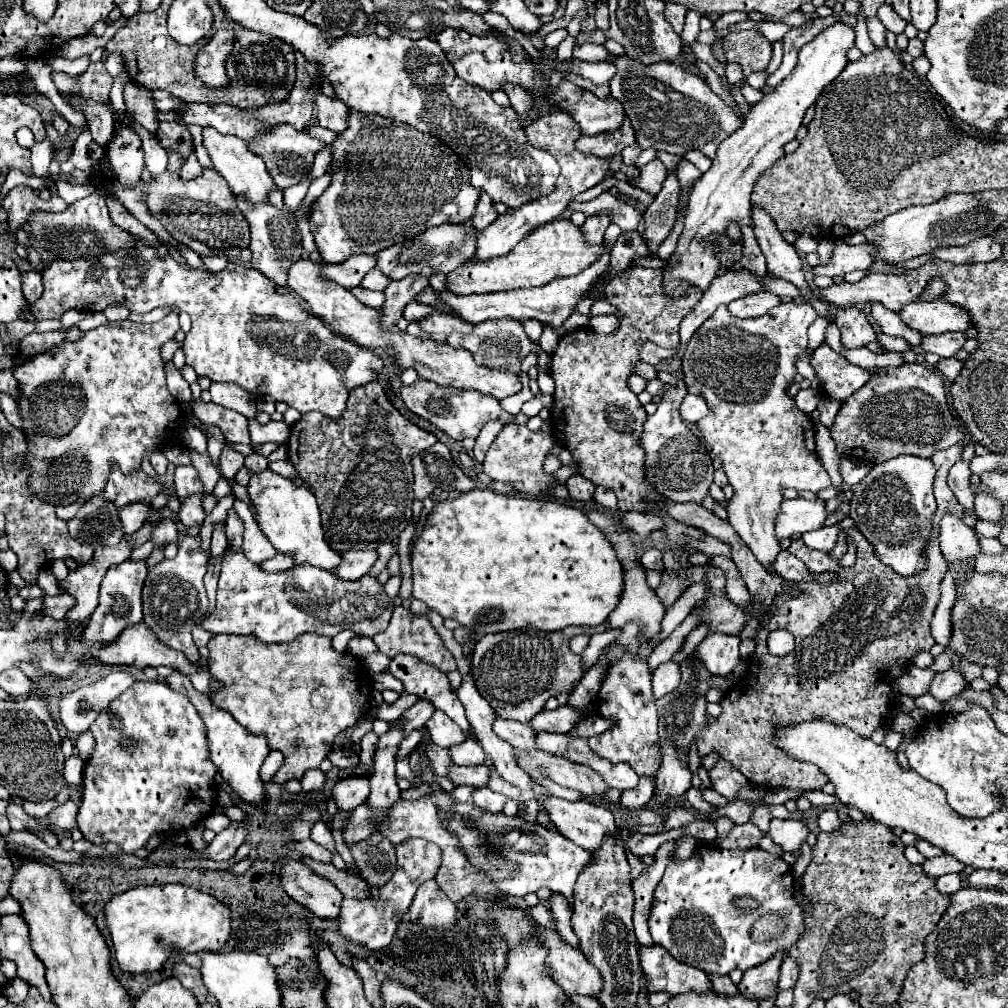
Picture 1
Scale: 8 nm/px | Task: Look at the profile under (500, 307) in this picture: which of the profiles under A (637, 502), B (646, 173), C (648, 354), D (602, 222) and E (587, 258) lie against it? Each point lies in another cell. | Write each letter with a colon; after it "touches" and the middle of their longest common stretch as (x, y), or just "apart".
A: touches (611, 281)
B: apart
C: apart
D: touches (604, 233)
E: touches (529, 287)

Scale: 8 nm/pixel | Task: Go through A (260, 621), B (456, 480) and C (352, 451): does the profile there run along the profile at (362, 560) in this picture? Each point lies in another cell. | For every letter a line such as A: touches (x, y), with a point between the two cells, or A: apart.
A: touches (345, 579)
B: apart
C: touches (359, 549)

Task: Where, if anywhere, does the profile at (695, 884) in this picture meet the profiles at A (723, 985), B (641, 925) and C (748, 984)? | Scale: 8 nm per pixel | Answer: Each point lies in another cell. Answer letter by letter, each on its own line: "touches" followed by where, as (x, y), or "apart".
A: touches (719, 973)
B: touches (653, 897)
C: touches (765, 961)

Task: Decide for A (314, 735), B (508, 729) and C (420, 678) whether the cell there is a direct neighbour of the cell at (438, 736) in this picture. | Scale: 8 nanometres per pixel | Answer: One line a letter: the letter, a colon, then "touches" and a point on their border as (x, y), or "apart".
A: apart
B: apart
C: touches (453, 720)

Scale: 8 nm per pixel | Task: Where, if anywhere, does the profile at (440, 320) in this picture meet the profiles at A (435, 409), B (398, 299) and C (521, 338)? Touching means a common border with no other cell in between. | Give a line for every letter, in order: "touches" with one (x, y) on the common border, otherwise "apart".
A: apart
B: apart
C: touches (461, 331)

